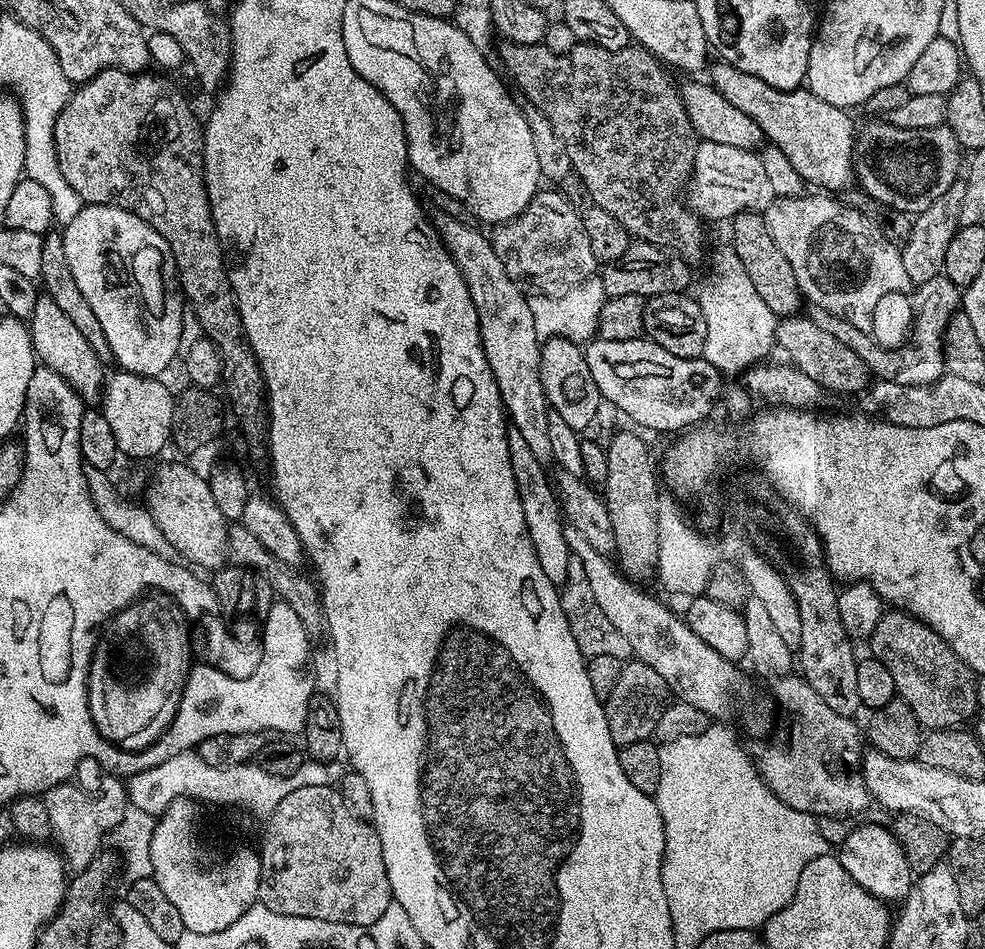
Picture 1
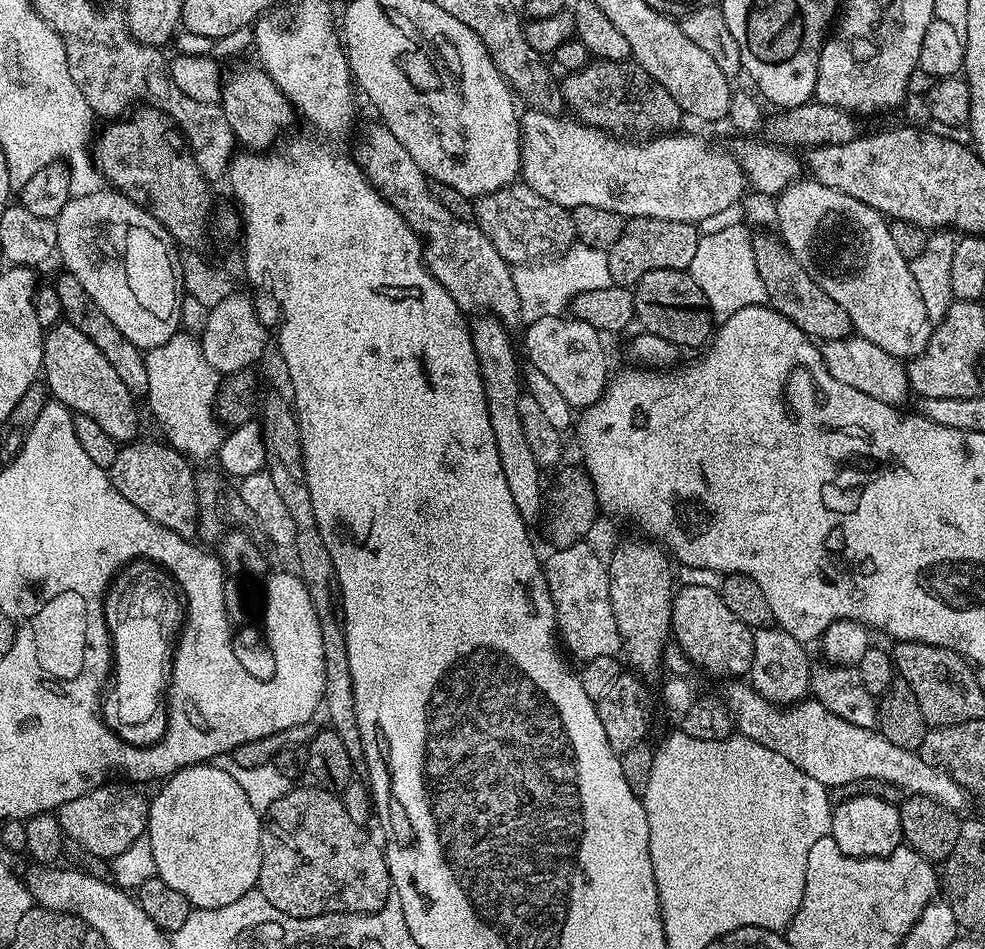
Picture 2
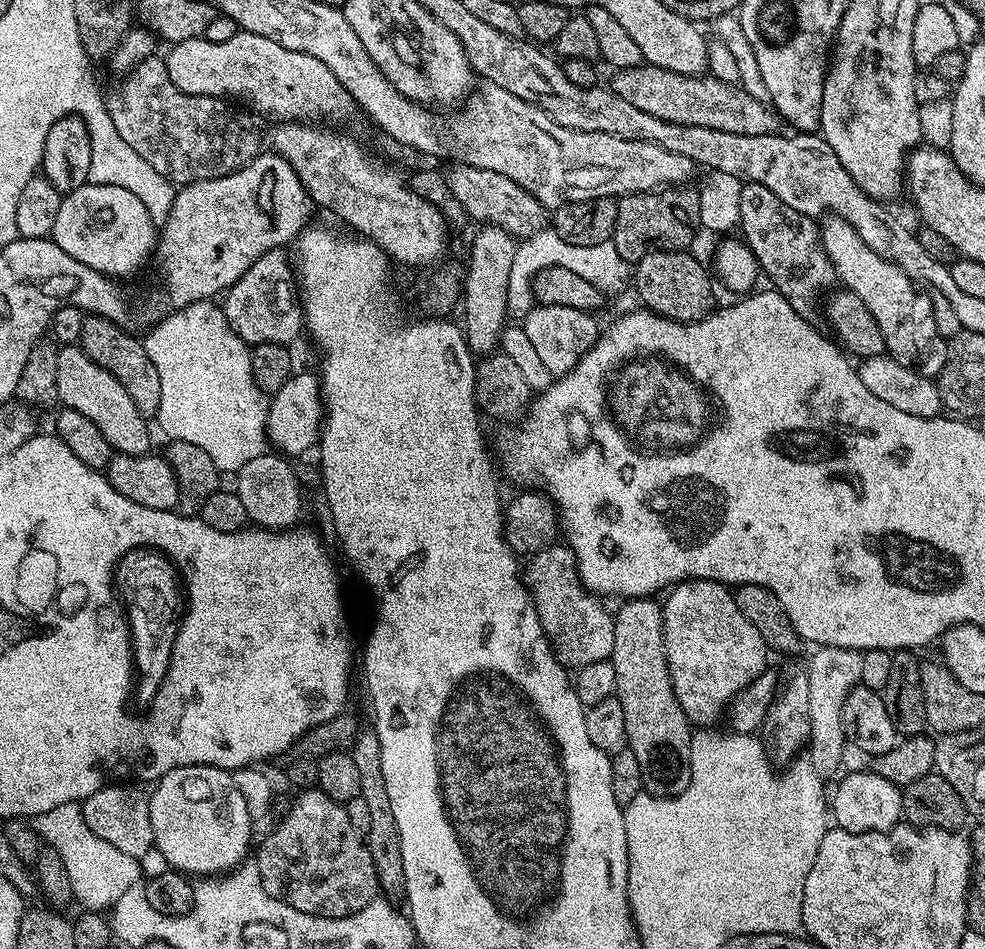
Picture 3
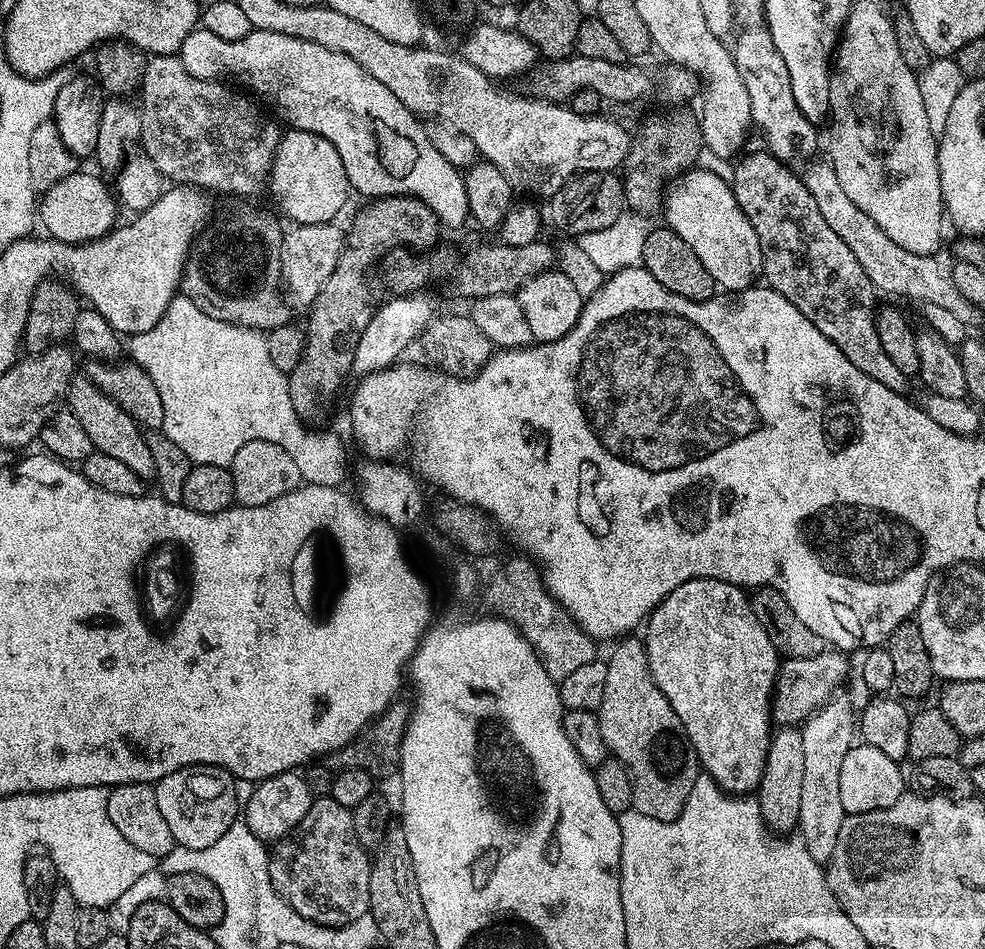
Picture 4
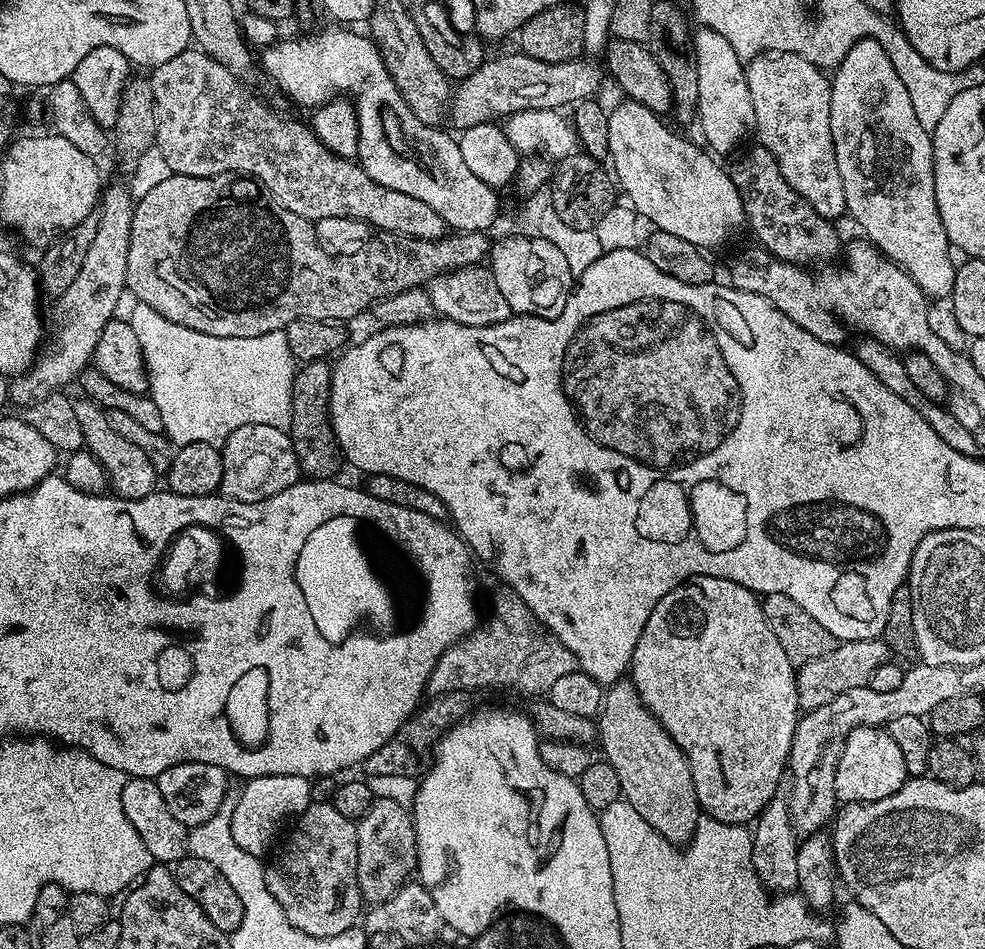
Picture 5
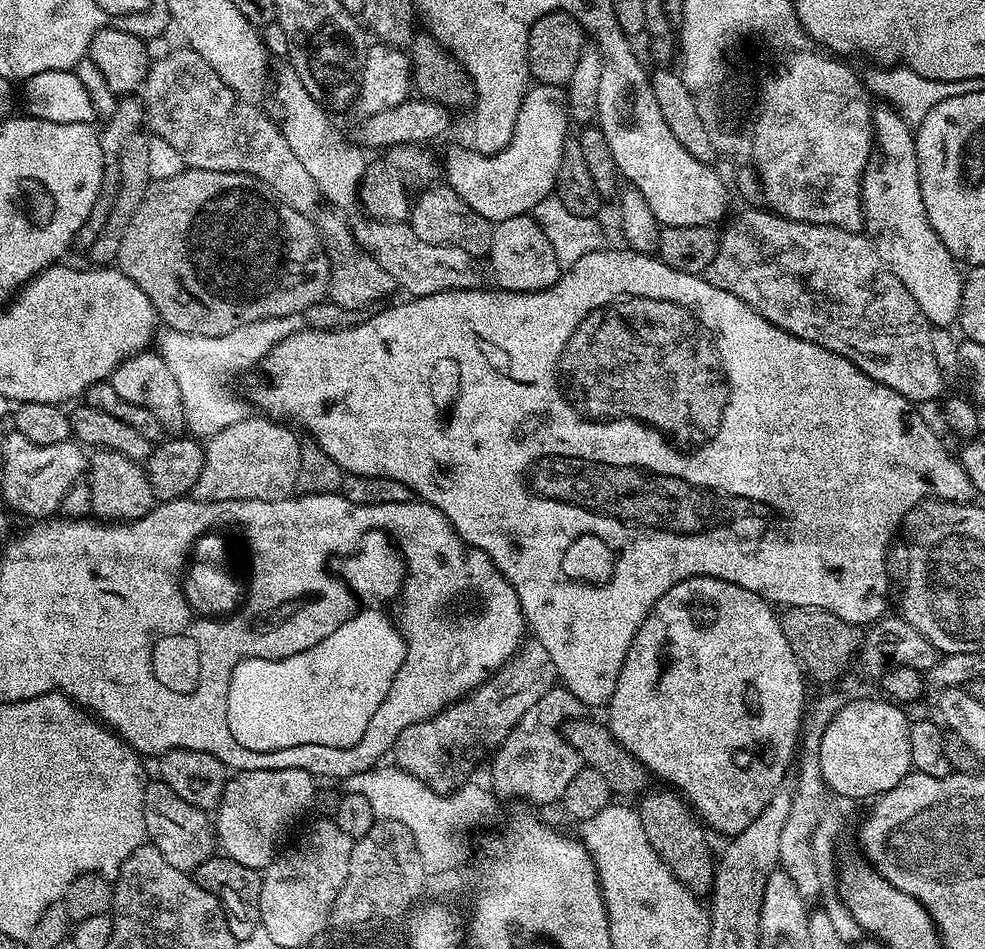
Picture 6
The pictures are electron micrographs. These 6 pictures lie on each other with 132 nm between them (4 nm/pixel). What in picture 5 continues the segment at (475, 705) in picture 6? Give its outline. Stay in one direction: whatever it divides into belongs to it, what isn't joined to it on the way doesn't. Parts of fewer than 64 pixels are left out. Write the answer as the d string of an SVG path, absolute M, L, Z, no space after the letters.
M500 586L492 596L492 617L477 623L467 636L444 651L432 667L428 688L439 694L460 689L517 688L520 692L547 694L565 674L577 671L574 654L518 598L514 589Z

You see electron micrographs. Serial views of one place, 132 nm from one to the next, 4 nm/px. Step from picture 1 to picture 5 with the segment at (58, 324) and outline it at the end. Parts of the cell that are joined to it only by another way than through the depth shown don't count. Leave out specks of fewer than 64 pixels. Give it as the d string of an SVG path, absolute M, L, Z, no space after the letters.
M87 398L77 399L74 403L74 414L78 417L78 423L82 425L84 435L84 448L92 452L94 458L105 468L111 491L121 500L137 500L146 498L151 492L157 491L158 473L154 462L142 450L142 446L134 446L134 442L122 438L114 426L110 426L110 418L107 411L99 408L96 403Z

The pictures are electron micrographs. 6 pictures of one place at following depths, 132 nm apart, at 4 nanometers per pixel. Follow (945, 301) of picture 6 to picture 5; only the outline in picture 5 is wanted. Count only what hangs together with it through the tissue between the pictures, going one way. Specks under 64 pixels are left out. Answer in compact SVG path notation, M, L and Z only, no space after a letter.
M862 39L831 73L830 83L830 134L834 142L834 158L838 162L838 175L842 178L842 190L846 190L847 215L856 219L857 226L864 231L861 232L863 239L914 278L925 296L951 297L957 265L952 264L953 253L934 194L932 138L918 123L914 102L910 102L910 93L906 91L906 82L898 78L894 62L890 62L886 50L882 50L878 42Z

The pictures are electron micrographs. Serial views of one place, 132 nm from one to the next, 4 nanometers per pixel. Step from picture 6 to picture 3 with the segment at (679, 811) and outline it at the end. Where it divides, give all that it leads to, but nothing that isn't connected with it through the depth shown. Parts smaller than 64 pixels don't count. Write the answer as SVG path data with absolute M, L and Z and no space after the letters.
M628 598L621 603L624 605L620 609L615 609L614 650L610 657L614 666L614 682L616 683L614 695L618 702L622 702L622 715L626 718L627 748L634 754L634 758L638 758L638 766L642 769L644 791L650 793L651 796L677 796L678 794L682 794L682 790L686 790L686 786L690 786L690 782L692 781L692 737L694 735L694 728L686 718L686 714L674 694L674 686L670 682L670 672L666 666L666 658L664 657L664 614L661 605L659 603L655 604L654 601L655 599L652 598Z

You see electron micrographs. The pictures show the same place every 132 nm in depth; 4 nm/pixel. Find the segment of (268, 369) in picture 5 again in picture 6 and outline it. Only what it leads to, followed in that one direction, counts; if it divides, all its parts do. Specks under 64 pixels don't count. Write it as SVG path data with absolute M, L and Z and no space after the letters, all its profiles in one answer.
M300 313L290 317L259 319L258 322L232 330L230 334L218 336L194 336L163 329L157 335L156 344L182 394L185 427L193 435L207 438L220 433L226 426L247 419L249 403L245 399L234 398L229 385L232 378L250 367L257 367L262 357L278 342L292 333L300 332L305 326L303 313Z

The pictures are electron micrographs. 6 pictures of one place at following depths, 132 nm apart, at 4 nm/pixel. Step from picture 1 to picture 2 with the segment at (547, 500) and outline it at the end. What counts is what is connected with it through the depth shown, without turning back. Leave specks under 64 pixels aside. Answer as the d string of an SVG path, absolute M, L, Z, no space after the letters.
M487 314L473 319L470 324L474 354L484 383L486 410L490 414L490 430L494 430L494 446L498 446L498 462L502 462L502 474L506 474L506 486L522 514L525 524L539 525L542 520L546 499L545 485L540 485L542 469L526 442L526 430L520 417L520 398L522 395L522 370L516 366L516 354L512 350L509 329L494 316Z

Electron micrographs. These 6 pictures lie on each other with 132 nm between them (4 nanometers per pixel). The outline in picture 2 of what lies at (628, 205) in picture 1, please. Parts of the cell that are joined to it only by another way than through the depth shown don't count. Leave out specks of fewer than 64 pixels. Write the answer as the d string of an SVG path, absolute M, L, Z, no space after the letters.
M593 59L591 64L586 65L581 72L570 72L564 79L564 100L573 108L575 119L579 123L587 124L590 128L598 128L602 132L607 132L617 138L640 138L643 132L646 134L668 134L676 128L682 121L682 113L678 102L670 98L670 90L662 86L642 66L635 60L597 60Z

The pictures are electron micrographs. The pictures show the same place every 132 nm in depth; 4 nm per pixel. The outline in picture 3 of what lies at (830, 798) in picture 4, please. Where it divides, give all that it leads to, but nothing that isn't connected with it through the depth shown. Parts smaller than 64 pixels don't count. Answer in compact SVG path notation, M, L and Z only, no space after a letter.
M817 647L816 652L806 660L808 685L810 686L810 763L817 772L827 774L840 764L844 756L844 727L842 726L842 706L846 702L851 688L860 684L862 658L854 648Z

